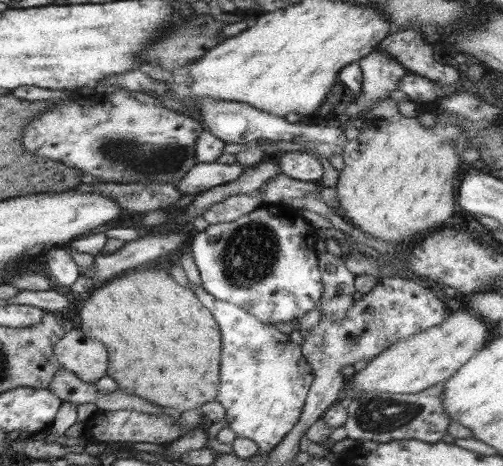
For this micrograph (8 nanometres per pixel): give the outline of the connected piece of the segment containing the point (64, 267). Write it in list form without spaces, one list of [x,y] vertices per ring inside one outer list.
[[[51,245],[47,247],[46,265],[50,269],[50,275],[56,283],[71,286],[78,277],[80,271],[76,261],[72,259],[67,246]]]

